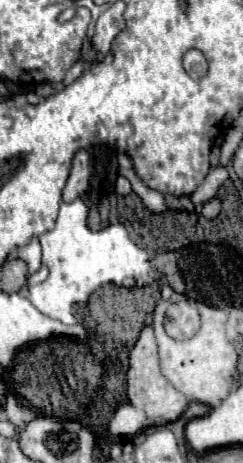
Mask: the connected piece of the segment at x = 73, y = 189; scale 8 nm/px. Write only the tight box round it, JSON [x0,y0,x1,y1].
[62,149,90,201]

